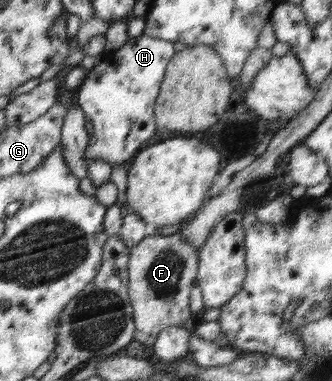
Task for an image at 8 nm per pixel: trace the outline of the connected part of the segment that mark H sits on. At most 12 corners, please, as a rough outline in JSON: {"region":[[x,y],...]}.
{"region":[[130,37],[78,90],[85,155],[128,165],[156,132],[174,43]]}

